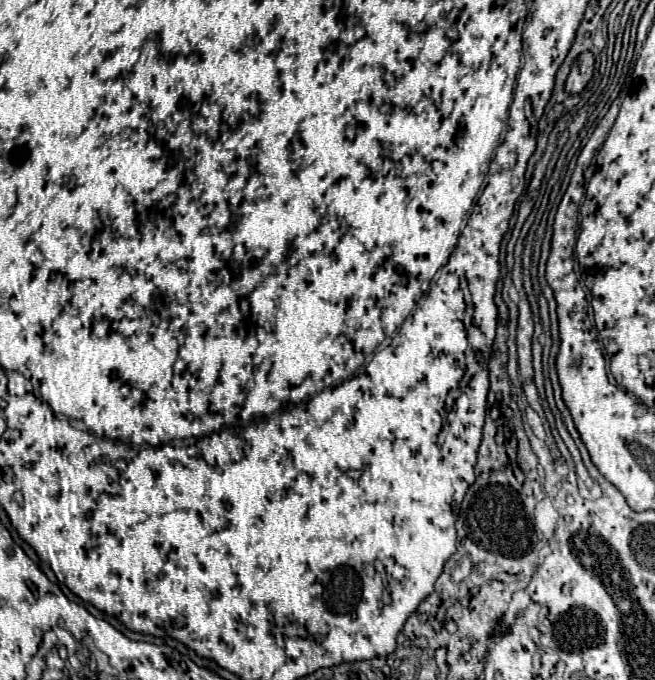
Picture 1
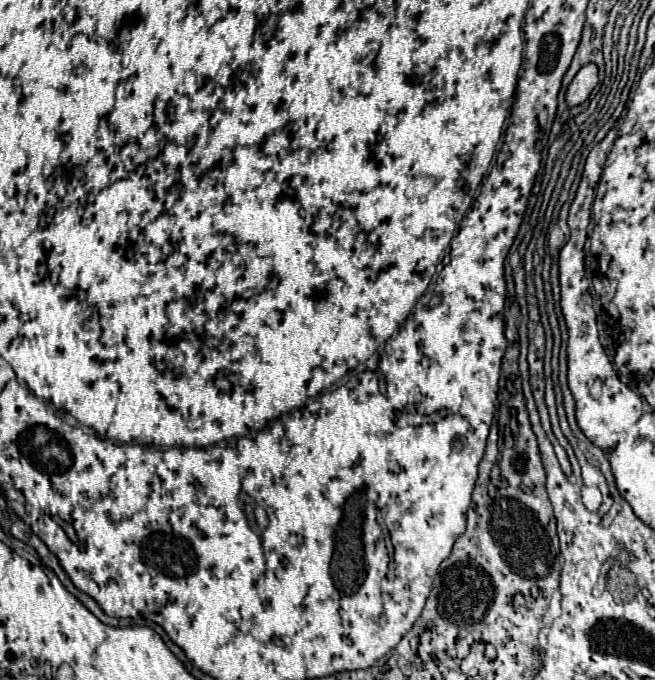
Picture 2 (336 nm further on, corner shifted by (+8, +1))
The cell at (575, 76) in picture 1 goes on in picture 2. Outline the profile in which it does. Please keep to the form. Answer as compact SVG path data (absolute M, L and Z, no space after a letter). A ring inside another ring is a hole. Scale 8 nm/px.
M594 63L584 65L584 67L576 73L576 77L572 79L572 83L570 83L568 91L566 91L566 103L568 103L570 107L580 105L582 101L588 99L590 91L596 87L596 83L598 83L598 69L596 69L596 65L594 65Z

